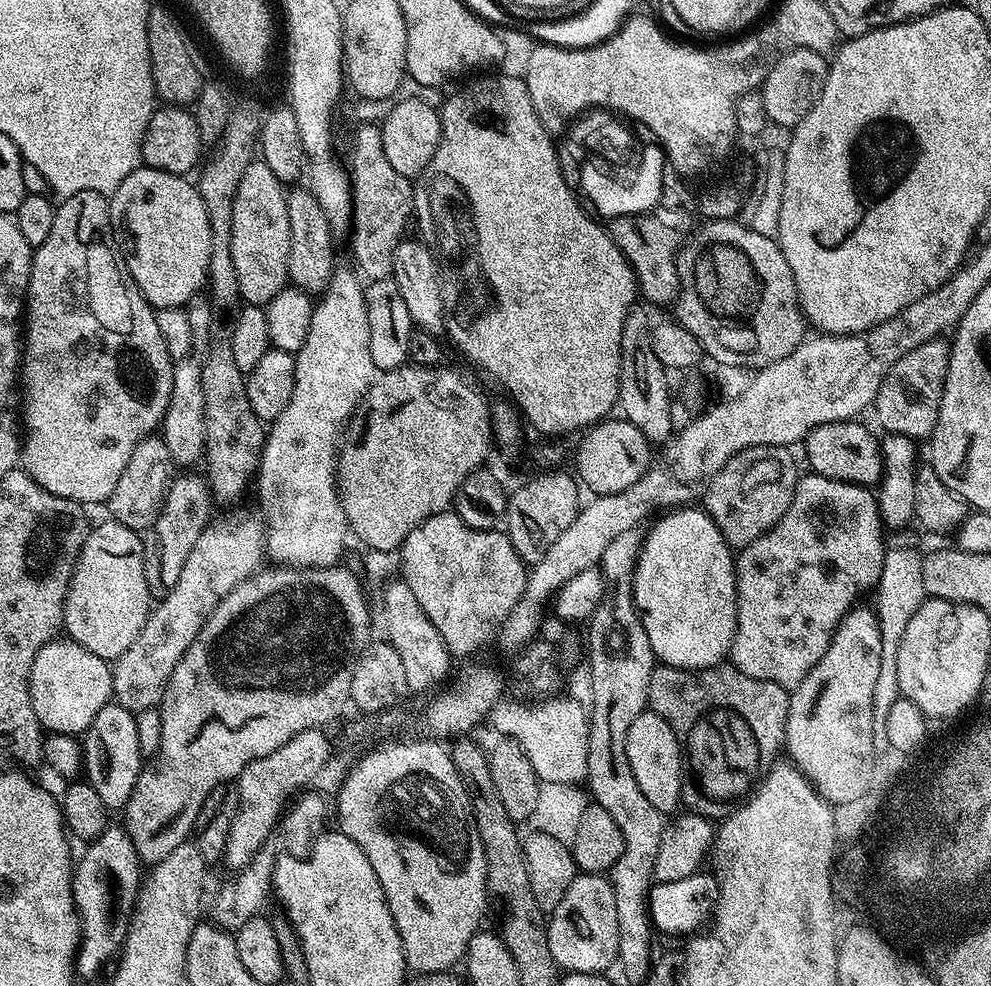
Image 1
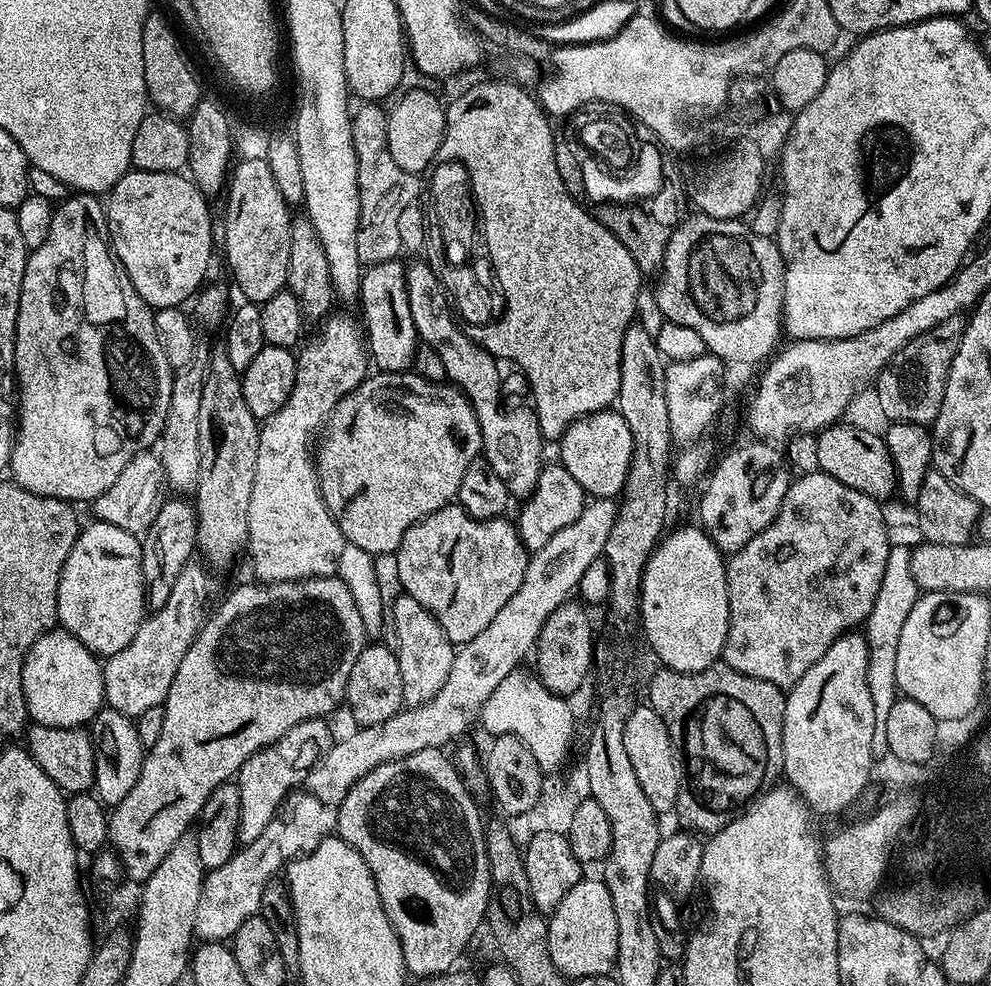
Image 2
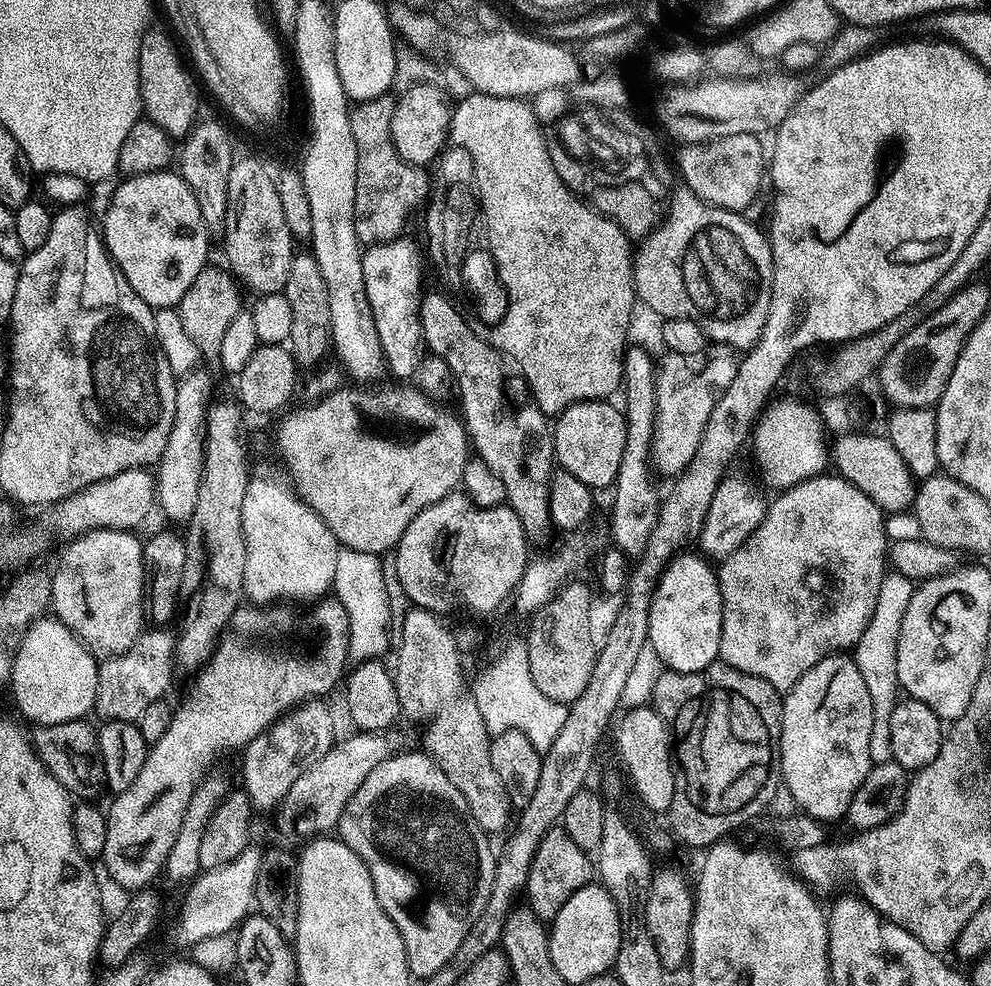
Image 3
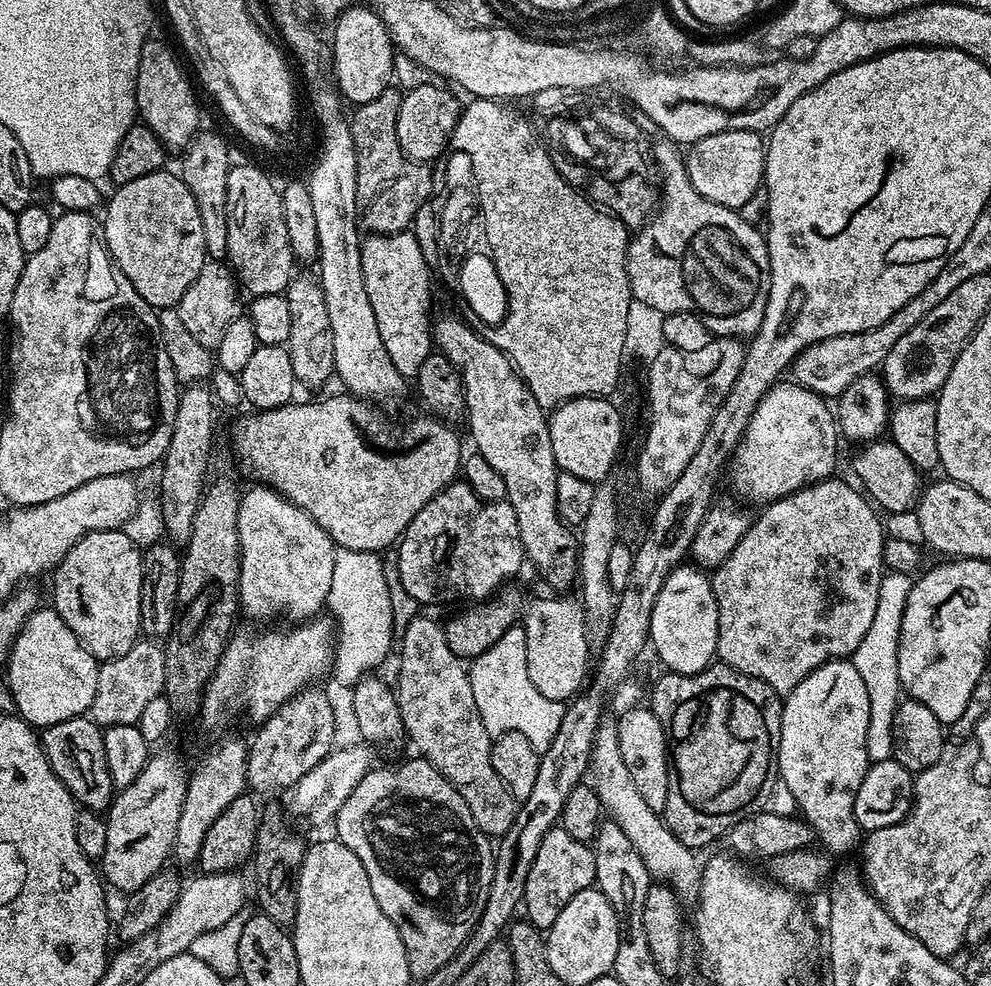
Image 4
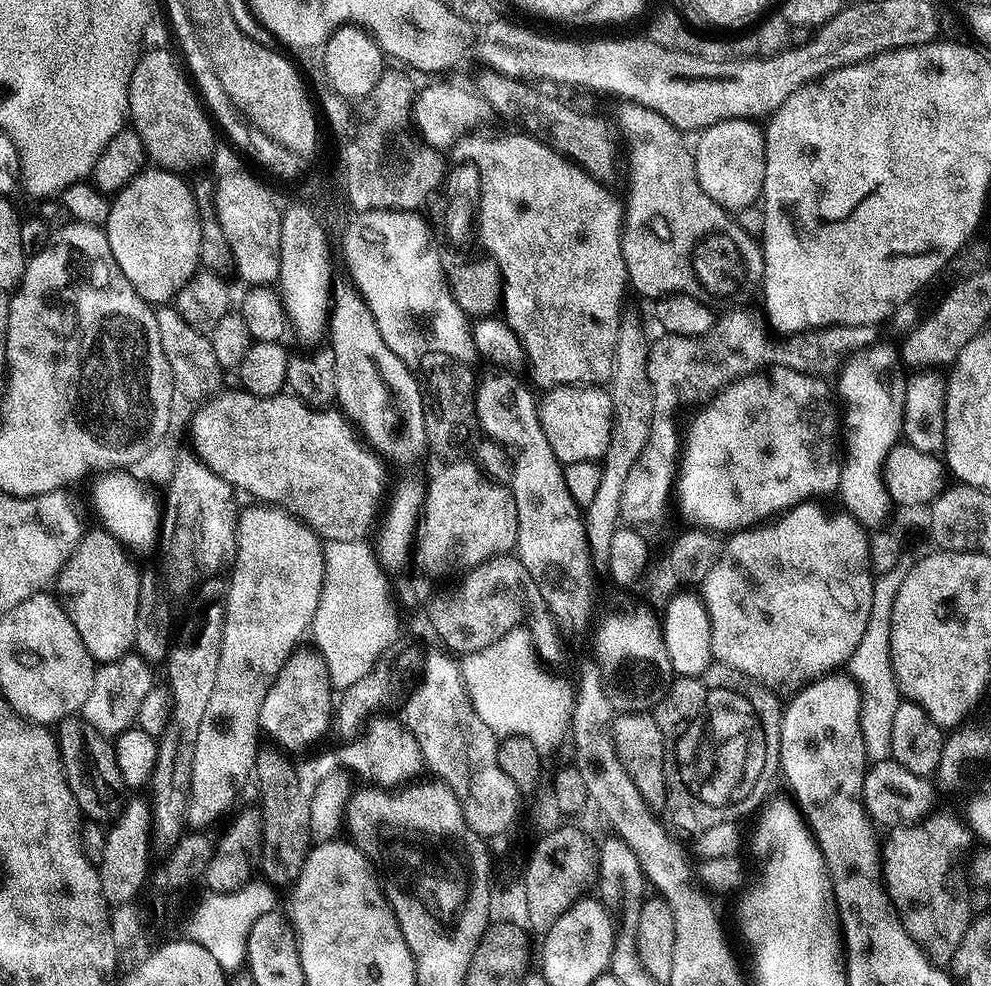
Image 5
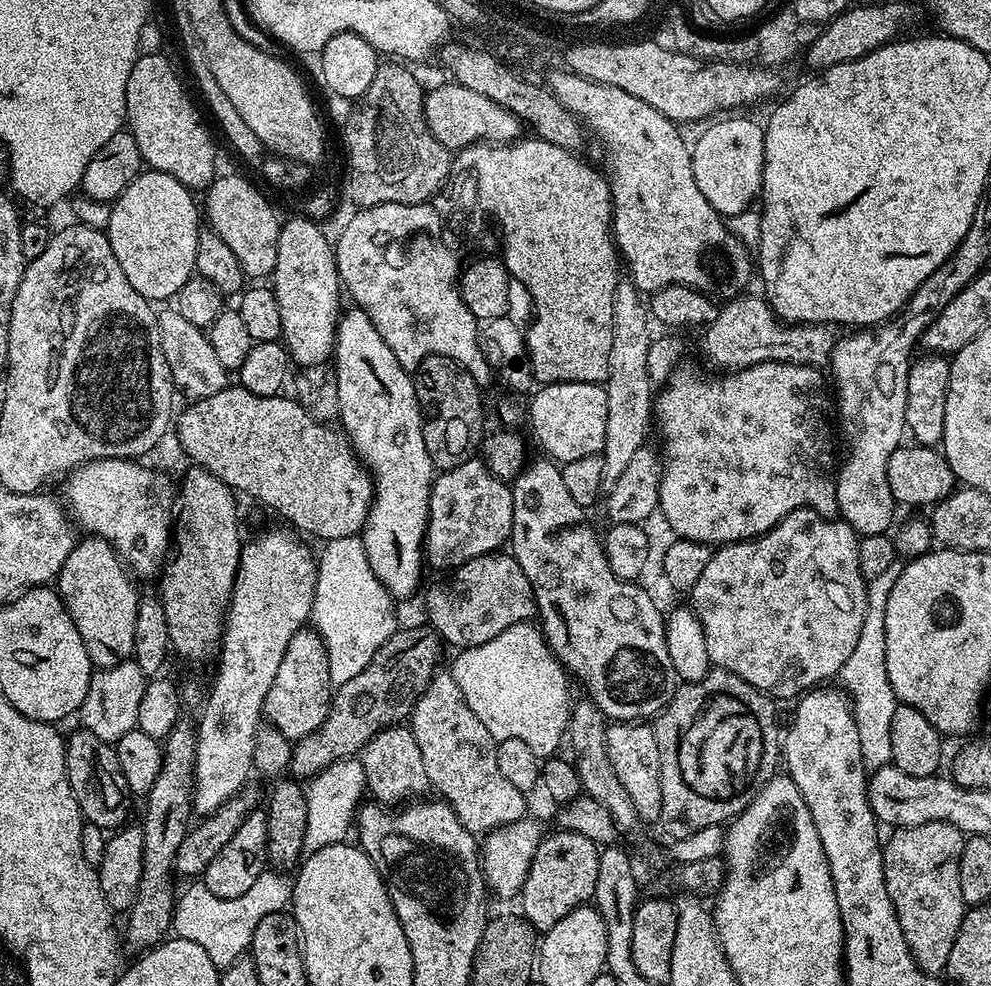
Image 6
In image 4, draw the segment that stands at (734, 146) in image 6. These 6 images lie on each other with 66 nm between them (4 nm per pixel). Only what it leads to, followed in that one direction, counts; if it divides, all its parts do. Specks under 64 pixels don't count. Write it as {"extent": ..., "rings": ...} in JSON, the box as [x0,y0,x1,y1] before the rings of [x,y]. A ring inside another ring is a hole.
{"extent":[685,130,766,210],"rings":[[[726,130],[722,134],[710,134],[687,149],[685,160],[690,182],[702,198],[739,210],[742,202],[754,198],[764,182],[764,153],[766,140],[759,132],[750,130]]]}

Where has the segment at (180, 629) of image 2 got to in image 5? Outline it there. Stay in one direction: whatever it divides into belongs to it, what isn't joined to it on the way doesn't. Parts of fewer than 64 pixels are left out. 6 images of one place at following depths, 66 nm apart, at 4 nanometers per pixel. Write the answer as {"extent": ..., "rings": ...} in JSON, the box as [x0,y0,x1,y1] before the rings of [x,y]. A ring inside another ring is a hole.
{"extent":[82,654,154,738],"rings":[[[135,654],[101,663],[94,674],[94,690],[86,698],[82,719],[107,738],[115,738],[135,725],[138,710],[154,686],[153,665]]]}

